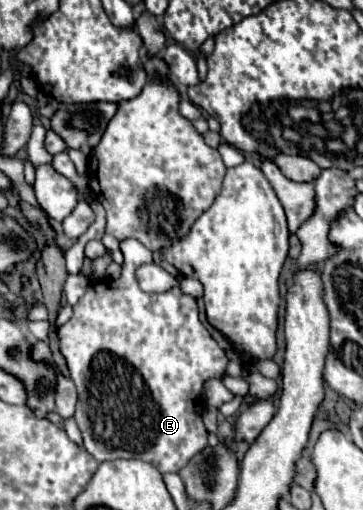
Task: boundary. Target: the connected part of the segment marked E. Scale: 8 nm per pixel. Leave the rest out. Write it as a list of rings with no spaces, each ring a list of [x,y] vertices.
[[[126,239],[120,243],[120,249],[124,251],[124,265],[122,265],[122,275],[118,279],[102,279],[104,283],[94,283],[86,289],[86,293],[80,297],[80,301],[72,307],[74,313],[72,317],[56,331],[58,335],[58,347],[60,353],[64,355],[68,369],[70,369],[70,377],[78,389],[78,403],[76,403],[76,413],[74,419],[78,423],[78,429],[82,433],[82,441],[84,441],[84,449],[96,459],[96,461],[110,461],[110,459],[140,459],[146,461],[150,465],[154,465],[160,473],[178,473],[192,455],[196,455],[198,451],[202,451],[202,447],[208,443],[208,431],[202,423],[202,413],[204,413],[204,399],[202,399],[202,385],[204,381],[208,381],[210,377],[224,377],[226,375],[226,367],[228,367],[228,357],[224,353],[224,349],[212,339],[212,335],[208,333],[208,329],[202,325],[200,321],[200,309],[194,297],[186,295],[180,291],[180,287],[174,287],[166,293],[146,293],[138,287],[138,279],[136,279],[136,269],[140,267],[140,255],[146,255],[146,247],[142,243],[138,243],[136,239]]]

